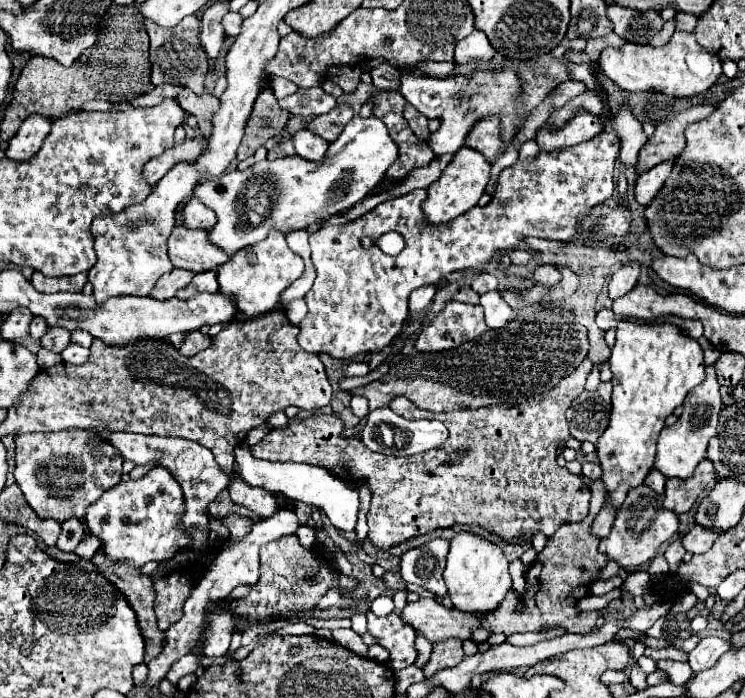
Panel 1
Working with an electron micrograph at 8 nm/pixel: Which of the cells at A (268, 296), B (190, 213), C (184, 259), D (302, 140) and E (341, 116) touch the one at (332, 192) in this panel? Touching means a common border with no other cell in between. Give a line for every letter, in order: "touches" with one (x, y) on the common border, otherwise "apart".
A: touches (258, 241)
B: touches (209, 207)
C: touches (215, 246)
D: touches (313, 160)
E: touches (342, 131)

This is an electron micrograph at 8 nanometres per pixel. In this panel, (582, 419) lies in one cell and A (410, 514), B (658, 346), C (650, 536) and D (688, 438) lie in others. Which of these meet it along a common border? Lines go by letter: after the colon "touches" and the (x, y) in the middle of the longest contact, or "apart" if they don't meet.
A: touches (567, 409)
B: touches (609, 414)
C: apart
D: apart

